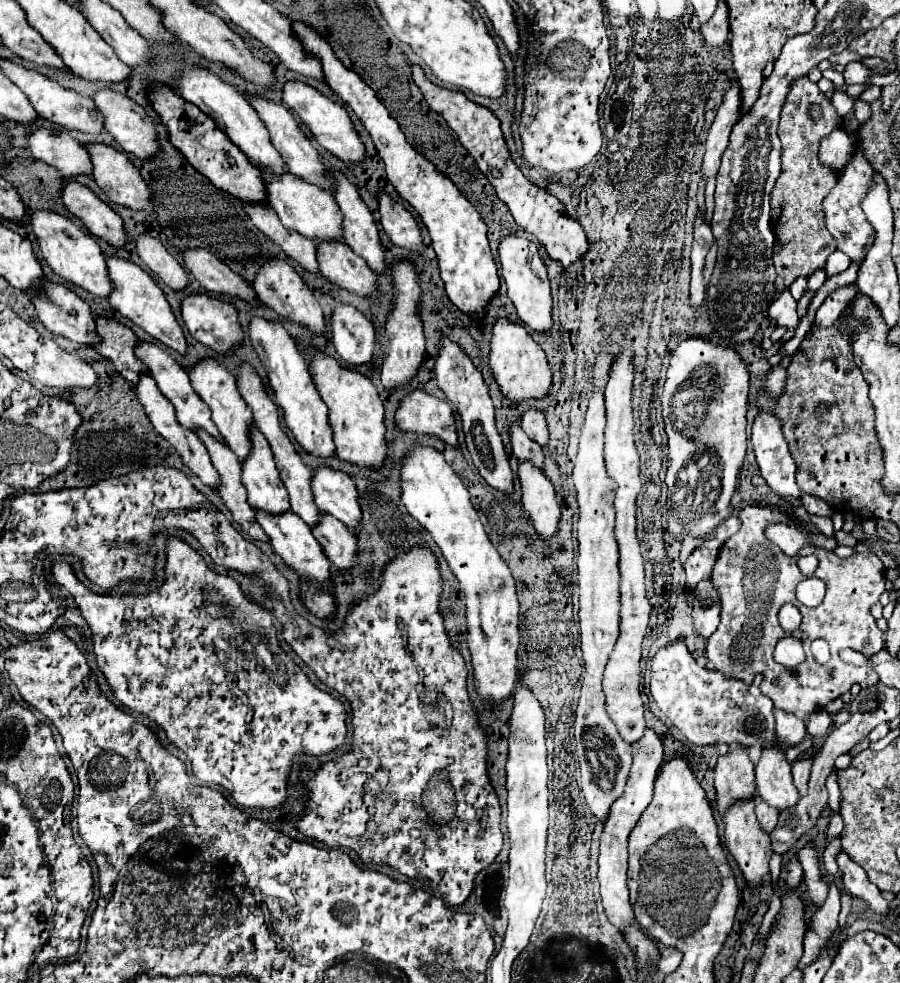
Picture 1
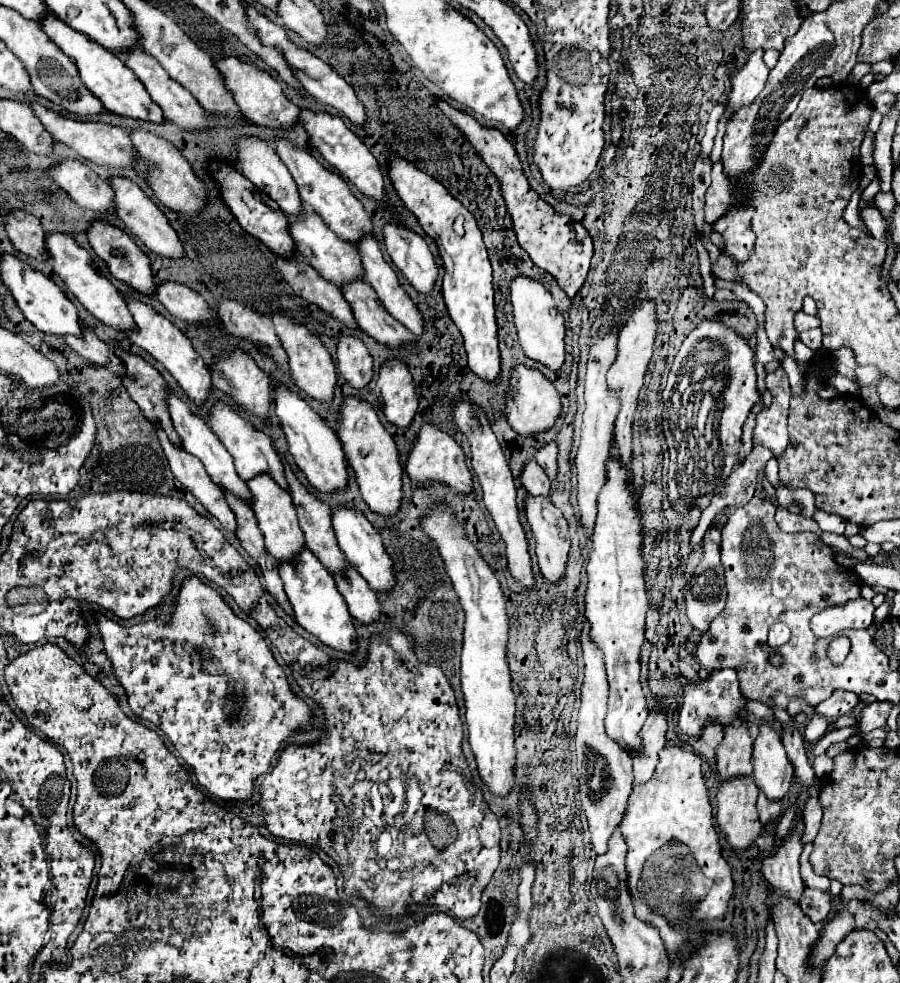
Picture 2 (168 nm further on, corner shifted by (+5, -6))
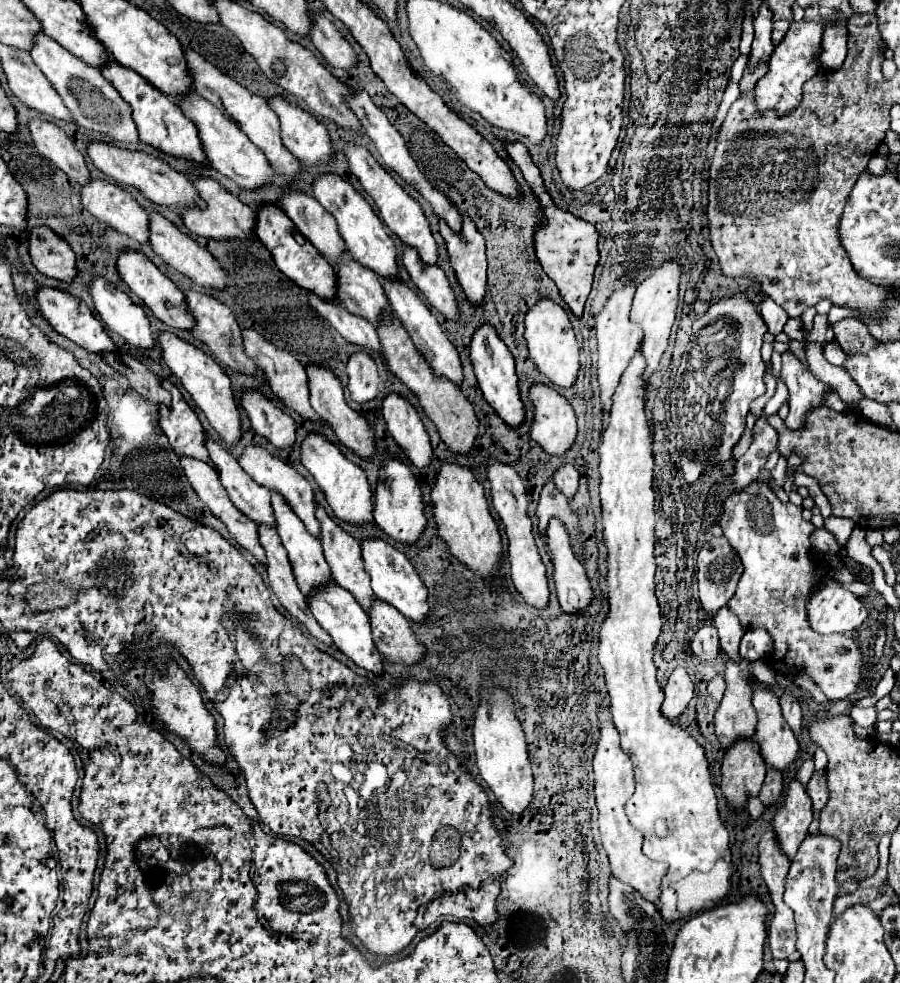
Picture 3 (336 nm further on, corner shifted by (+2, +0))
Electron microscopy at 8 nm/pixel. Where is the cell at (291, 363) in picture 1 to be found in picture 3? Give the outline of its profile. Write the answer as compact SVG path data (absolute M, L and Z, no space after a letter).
M313 431L309 433L301 443L301 463L303 467L313 475L317 485L327 497L327 503L331 505L333 513L347 521L347 523L367 523L373 521L373 503L371 503L371 487L367 483L367 477L361 467L351 463L339 447L335 447L331 441L327 441L325 435Z

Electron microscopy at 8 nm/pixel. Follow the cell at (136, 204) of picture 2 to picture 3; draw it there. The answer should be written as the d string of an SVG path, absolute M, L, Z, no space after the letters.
M149 211L149 245L167 265L175 267L179 273L193 279L195 283L199 283L203 287L211 287L211 289L227 287L225 271L219 267L219 263L213 259L213 255L207 249L203 249L193 237L183 233L177 225L173 225L169 219L165 219L157 211Z

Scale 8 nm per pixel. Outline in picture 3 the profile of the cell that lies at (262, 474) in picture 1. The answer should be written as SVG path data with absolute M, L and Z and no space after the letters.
M271 491L271 507L273 507L273 513L275 513L275 527L277 527L281 545L285 547L285 551L287 551L287 555L289 555L289 561L291 561L291 567L293 567L295 581L297 581L297 585L301 587L301 591L303 591L305 595L309 595L309 591L311 591L315 585L327 583L327 581L331 579L329 567L327 567L325 557L323 557L323 551L321 551L321 543L319 543L317 537L313 537L313 535L305 529L305 525L301 523L301 519L295 515L295 511L289 507L289 503L285 503L285 499L283 499L277 491Z

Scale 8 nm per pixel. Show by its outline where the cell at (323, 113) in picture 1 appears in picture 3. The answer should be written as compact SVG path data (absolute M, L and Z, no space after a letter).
M349 141L349 143L345 143L343 153L345 153L345 159L349 163L349 171L361 181L363 189L373 197L373 201L375 201L375 205L377 205L377 209L379 209L381 219L385 221L385 225L405 245L413 245L421 253L421 261L425 261L425 263L437 263L437 245L435 245L435 239L431 235L429 221L425 219L419 203L413 197L409 197L401 185L397 185L397 181L383 169L383 165L379 165L379 161L365 147Z

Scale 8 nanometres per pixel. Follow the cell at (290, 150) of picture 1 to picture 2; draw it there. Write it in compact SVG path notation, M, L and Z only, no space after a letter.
M284 139L276 141L276 153L284 161L288 171L292 173L292 177L294 177L298 189L300 189L302 201L308 207L312 207L314 213L322 215L322 219L328 225L328 229L332 229L338 237L342 237L344 241L352 243L354 247L362 241L362 235L374 235L370 215L364 211L362 203L352 195L348 183L340 175L324 169L308 151L300 149L300 147L292 147Z

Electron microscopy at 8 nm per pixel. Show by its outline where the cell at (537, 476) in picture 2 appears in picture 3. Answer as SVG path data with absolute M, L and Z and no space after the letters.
M547 481L541 489L541 495L539 495L539 505L537 505L537 517L539 517L539 531L543 535L547 523L551 517L559 517L563 523L567 523L567 531L571 535L571 545L573 545L573 551L575 555L579 557L581 555L581 547L583 543L577 541L577 517L575 513L569 509L569 503L567 503L567 497L557 491L557 487L553 487L553 481Z

